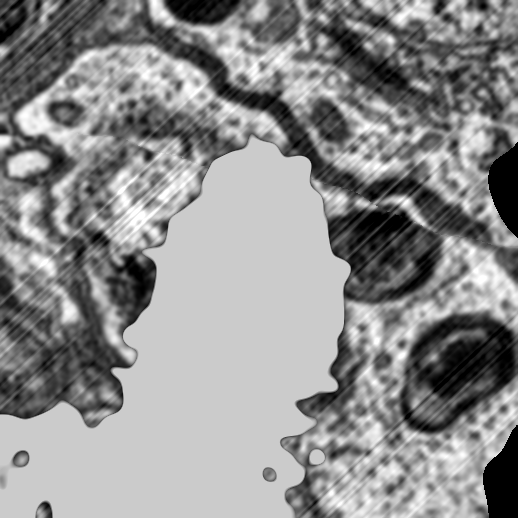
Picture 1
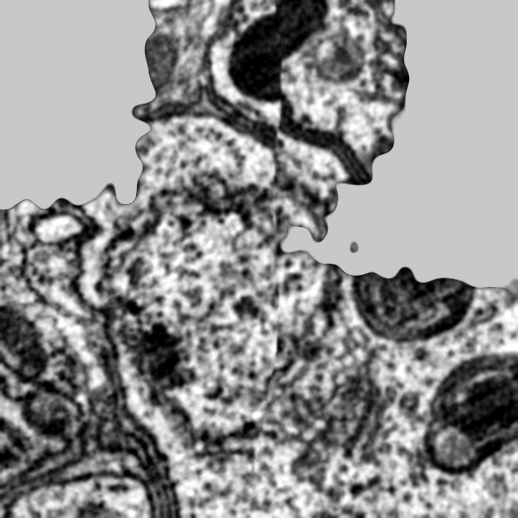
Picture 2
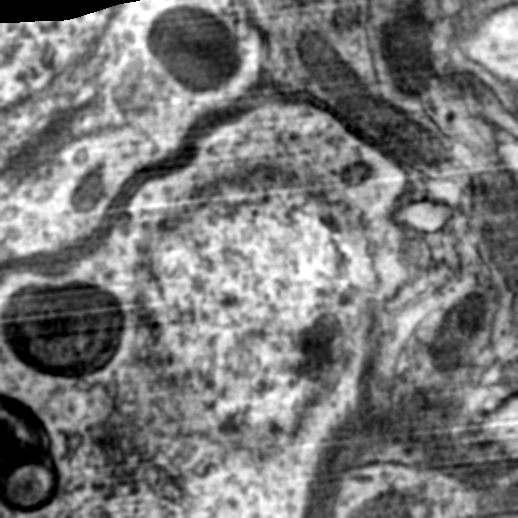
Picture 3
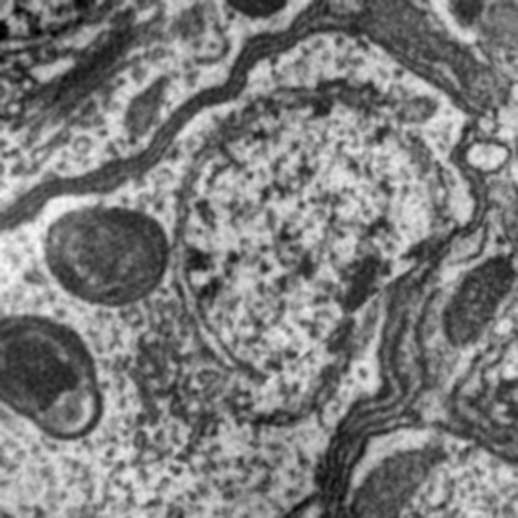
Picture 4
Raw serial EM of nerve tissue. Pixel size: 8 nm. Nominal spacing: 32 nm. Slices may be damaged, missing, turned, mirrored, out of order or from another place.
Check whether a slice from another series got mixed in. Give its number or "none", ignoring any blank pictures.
none

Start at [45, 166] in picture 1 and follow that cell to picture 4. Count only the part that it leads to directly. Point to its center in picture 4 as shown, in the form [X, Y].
[487, 158]

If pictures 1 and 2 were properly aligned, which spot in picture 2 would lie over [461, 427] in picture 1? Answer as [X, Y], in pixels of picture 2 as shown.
[485, 468]

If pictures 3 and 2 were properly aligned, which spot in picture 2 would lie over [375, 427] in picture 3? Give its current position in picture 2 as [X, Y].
[106, 438]

